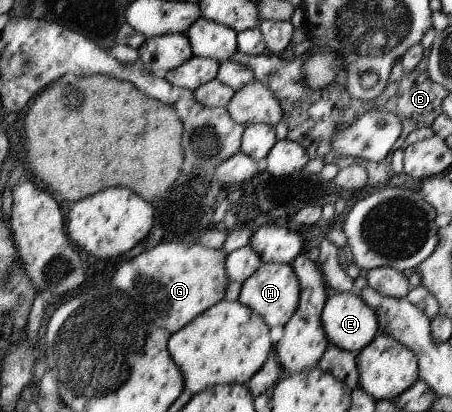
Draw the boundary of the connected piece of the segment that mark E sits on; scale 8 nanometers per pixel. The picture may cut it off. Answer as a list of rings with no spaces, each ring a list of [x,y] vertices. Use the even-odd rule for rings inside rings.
[[[336,292],[326,301],[321,321],[329,344],[350,352],[366,348],[377,336],[378,319],[360,296]]]

